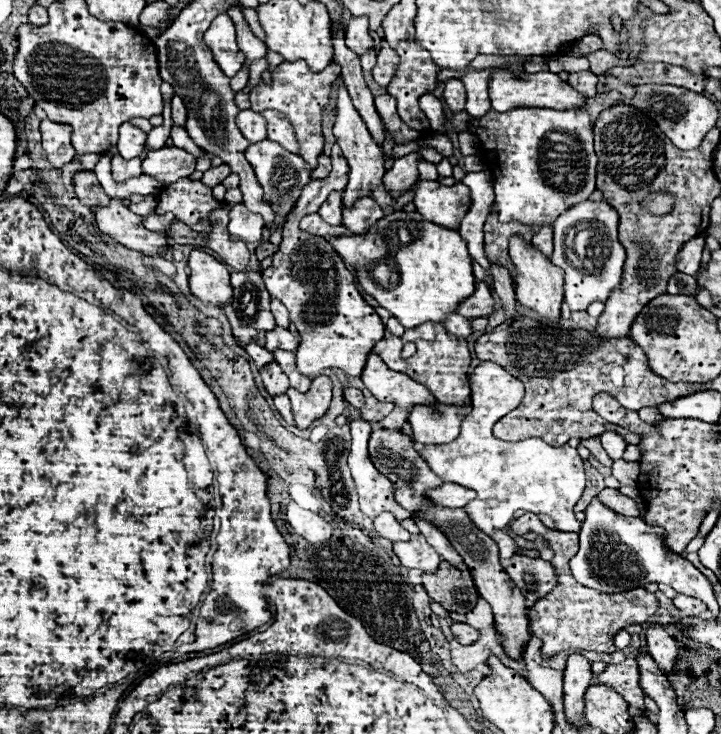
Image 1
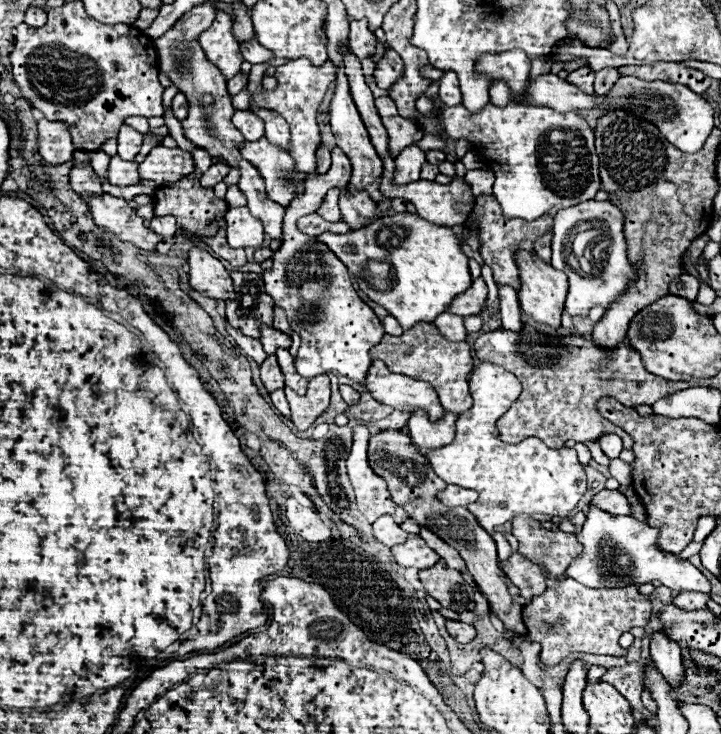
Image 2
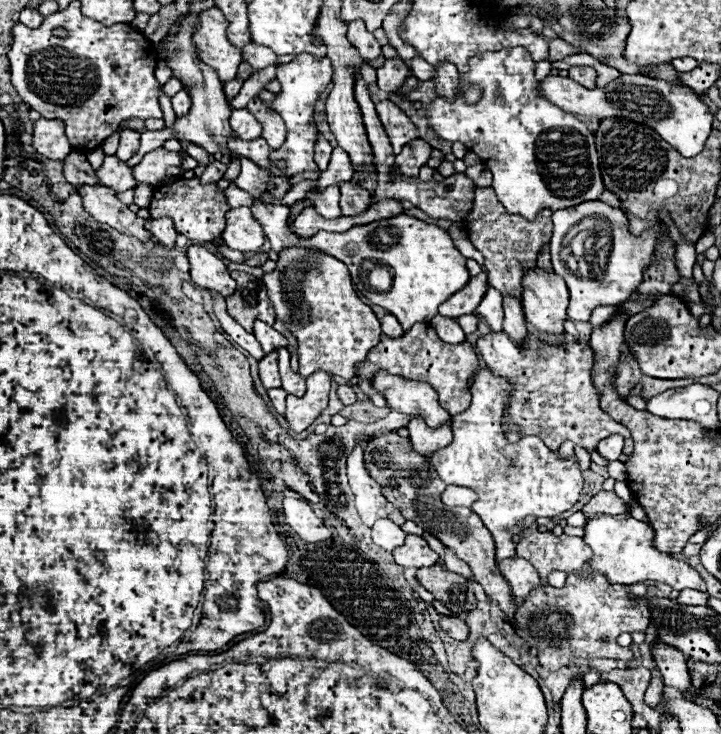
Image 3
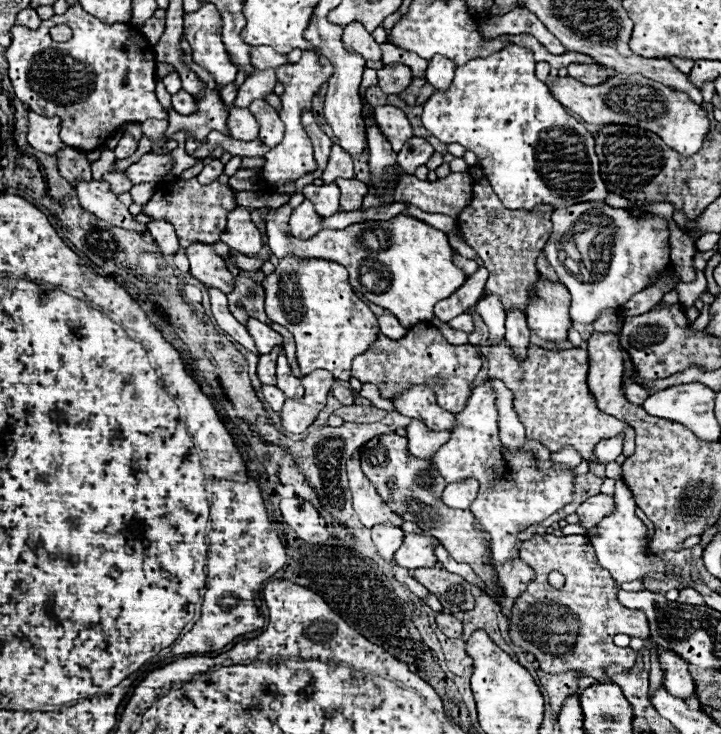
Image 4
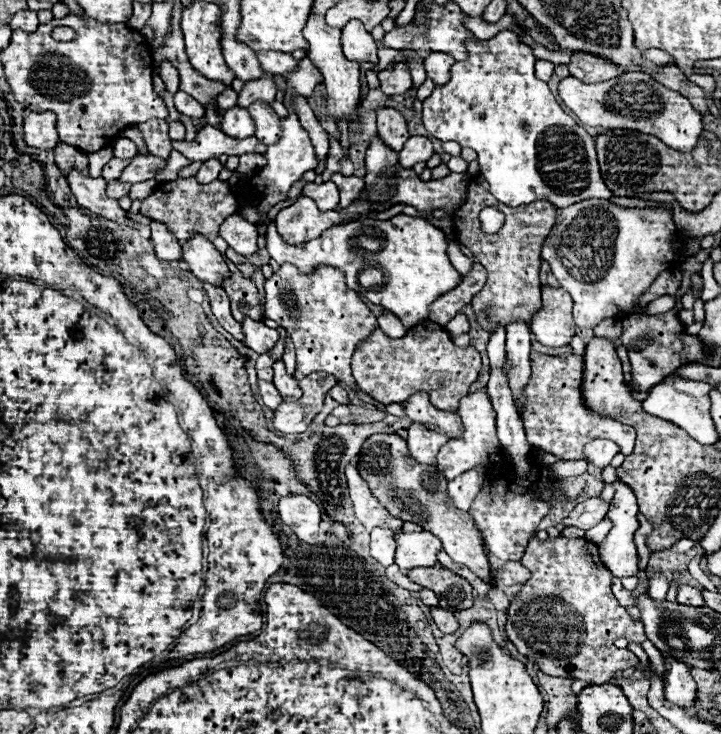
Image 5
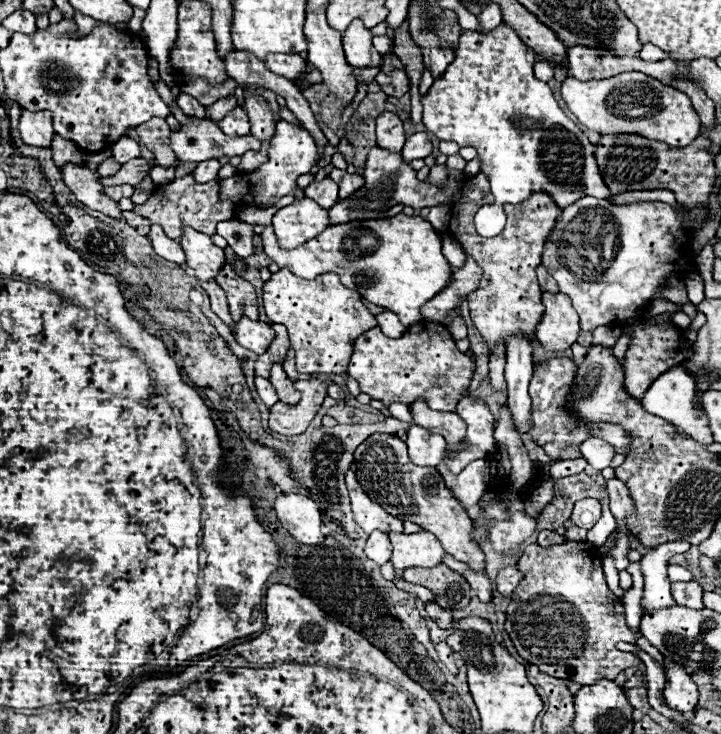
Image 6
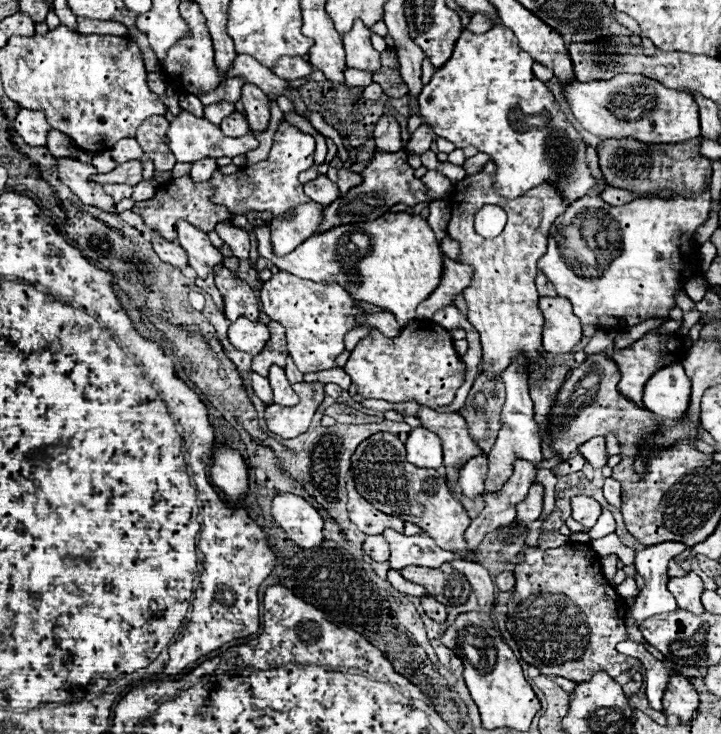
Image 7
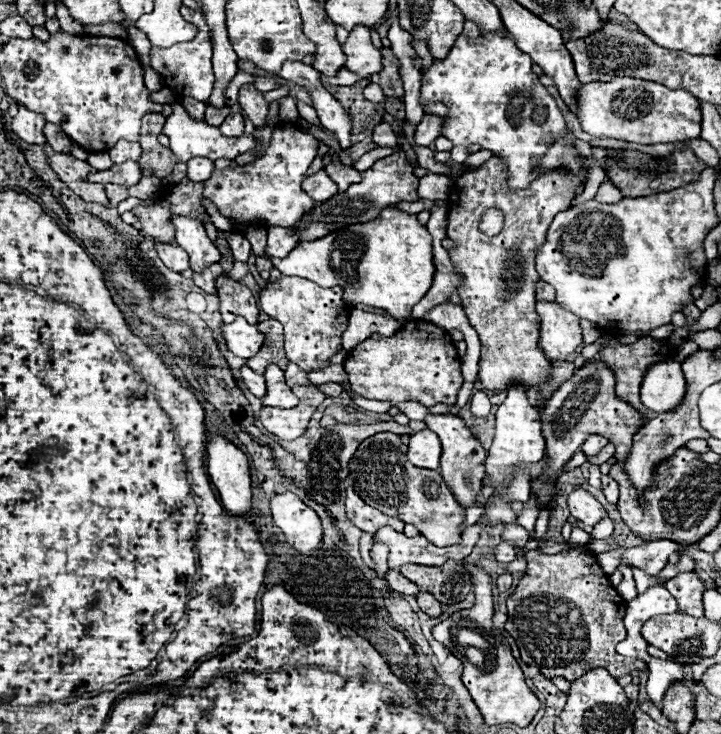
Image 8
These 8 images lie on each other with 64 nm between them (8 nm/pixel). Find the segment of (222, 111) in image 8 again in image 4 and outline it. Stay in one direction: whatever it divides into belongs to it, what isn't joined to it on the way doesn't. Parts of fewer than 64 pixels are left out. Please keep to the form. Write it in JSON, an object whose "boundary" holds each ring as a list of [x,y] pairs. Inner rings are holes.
{"boundary":[[[232,82],[232,84],[226,84],[220,88],[220,96],[226,104],[226,108],[232,108],[234,106],[234,98],[236,98],[236,92],[238,92],[238,86]]]}

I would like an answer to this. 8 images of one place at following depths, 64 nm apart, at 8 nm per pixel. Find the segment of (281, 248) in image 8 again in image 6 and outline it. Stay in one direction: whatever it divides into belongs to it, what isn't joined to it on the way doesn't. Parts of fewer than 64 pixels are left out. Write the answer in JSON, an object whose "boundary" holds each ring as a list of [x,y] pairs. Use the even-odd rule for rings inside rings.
{"boundary":[[[305,197],[280,208],[272,224],[280,248],[290,250],[324,232],[330,226],[330,216],[324,208],[318,208],[314,200]]]}

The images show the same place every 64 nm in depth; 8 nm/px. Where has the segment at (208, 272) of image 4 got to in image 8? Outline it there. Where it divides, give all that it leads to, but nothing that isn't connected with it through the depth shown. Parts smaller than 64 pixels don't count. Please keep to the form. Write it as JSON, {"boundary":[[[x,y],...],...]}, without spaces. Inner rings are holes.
{"boundary":[[[178,216],[172,220],[176,226],[176,242],[190,256],[190,268],[194,272],[206,270],[210,264],[220,262],[220,252],[206,236],[206,230],[198,220],[190,220],[186,216]]]}

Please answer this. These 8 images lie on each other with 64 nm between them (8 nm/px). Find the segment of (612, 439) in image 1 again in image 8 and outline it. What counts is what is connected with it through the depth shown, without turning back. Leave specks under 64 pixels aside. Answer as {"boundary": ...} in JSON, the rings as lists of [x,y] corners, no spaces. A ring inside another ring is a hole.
{"boundary":[[[590,436],[590,438],[582,444],[580,450],[586,454],[586,458],[592,458],[592,456],[596,456],[606,444],[608,444],[606,438],[602,438],[602,436]]]}

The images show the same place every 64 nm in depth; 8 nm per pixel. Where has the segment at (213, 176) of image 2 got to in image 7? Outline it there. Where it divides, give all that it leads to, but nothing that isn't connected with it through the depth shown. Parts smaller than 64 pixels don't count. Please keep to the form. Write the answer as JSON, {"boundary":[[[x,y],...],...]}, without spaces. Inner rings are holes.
{"boundary":[[[206,158],[206,160],[198,160],[198,162],[194,162],[190,176],[192,176],[192,180],[208,182],[216,170],[218,170],[216,160],[214,160],[214,158]]]}

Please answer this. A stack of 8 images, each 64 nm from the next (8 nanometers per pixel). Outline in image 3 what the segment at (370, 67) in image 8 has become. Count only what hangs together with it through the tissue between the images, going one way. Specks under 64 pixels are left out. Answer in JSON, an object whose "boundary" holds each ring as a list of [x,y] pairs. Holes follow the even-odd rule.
{"boundary":[[[354,20],[348,24],[348,40],[358,50],[362,60],[370,62],[370,60],[380,56],[380,44],[376,42],[374,34],[366,30],[362,20]]]}

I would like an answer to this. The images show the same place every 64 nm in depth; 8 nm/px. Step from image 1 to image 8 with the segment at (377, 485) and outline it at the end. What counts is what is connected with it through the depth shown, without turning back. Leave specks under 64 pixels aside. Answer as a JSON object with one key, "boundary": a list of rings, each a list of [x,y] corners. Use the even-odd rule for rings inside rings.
{"boundary":[[[353,486],[346,489],[346,514],[347,517],[364,532],[378,532],[384,526],[392,526],[396,532],[404,532],[404,522],[392,516],[382,514],[380,510],[364,504],[364,500],[358,496]]]}

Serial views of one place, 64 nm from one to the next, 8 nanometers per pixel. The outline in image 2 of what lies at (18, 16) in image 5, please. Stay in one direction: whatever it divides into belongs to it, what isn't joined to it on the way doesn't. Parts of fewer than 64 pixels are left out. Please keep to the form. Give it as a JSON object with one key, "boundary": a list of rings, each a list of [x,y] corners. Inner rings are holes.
{"boundary":[[[28,8],[26,16],[24,16],[24,22],[28,26],[34,26],[34,28],[44,26],[46,24],[46,12],[44,12],[44,8]]]}

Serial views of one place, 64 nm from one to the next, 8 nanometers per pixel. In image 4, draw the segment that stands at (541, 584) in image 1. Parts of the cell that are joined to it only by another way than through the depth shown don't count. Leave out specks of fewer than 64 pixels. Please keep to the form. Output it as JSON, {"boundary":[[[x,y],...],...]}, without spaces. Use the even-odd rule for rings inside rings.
{"boundary":[[[520,558],[506,560],[496,570],[498,570],[498,582],[508,598],[518,598],[528,588],[528,582],[536,578],[534,570]]]}

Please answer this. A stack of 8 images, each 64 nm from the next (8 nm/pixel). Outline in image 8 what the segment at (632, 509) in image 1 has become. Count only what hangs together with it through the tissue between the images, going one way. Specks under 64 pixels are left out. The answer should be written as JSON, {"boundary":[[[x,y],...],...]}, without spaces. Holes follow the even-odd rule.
{"boundary":[[[578,488],[568,496],[568,508],[576,520],[590,526],[594,526],[600,518],[606,516],[606,510],[602,508],[602,504],[582,488]]]}

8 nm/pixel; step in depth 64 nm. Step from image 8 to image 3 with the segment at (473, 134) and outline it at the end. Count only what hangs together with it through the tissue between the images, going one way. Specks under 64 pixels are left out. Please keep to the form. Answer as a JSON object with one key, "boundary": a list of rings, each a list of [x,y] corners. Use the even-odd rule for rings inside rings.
{"boundary":[[[506,48],[500,52],[482,52],[474,56],[470,60],[470,72],[460,78],[460,84],[466,82],[482,86],[484,92],[478,104],[468,106],[462,92],[458,92],[454,102],[436,98],[426,108],[426,118],[430,122],[430,128],[434,128],[442,140],[464,142],[470,152],[476,152],[482,158],[484,166],[494,176],[492,188],[508,214],[518,214],[526,220],[534,220],[536,214],[544,208],[556,212],[594,198],[598,200],[598,196],[604,192],[604,184],[598,168],[600,158],[594,148],[594,134],[574,114],[562,112],[548,100],[540,98],[538,82],[534,78],[534,60],[526,48]],[[498,92],[502,92],[502,98],[496,96]]]}

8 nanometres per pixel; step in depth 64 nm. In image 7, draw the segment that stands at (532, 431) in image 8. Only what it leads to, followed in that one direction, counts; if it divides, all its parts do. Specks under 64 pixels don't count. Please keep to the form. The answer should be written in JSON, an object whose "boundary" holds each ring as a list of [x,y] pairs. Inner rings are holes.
{"boundary":[[[518,354],[512,364],[502,372],[502,382],[506,386],[506,402],[502,408],[502,426],[496,438],[494,448],[488,452],[488,476],[486,476],[486,492],[498,492],[504,482],[510,478],[512,474],[512,462],[516,458],[524,458],[530,460],[534,464],[542,462],[542,448],[540,448],[540,436],[536,430],[536,422],[534,422],[534,406],[532,400],[528,396],[528,358],[522,354]]]}

